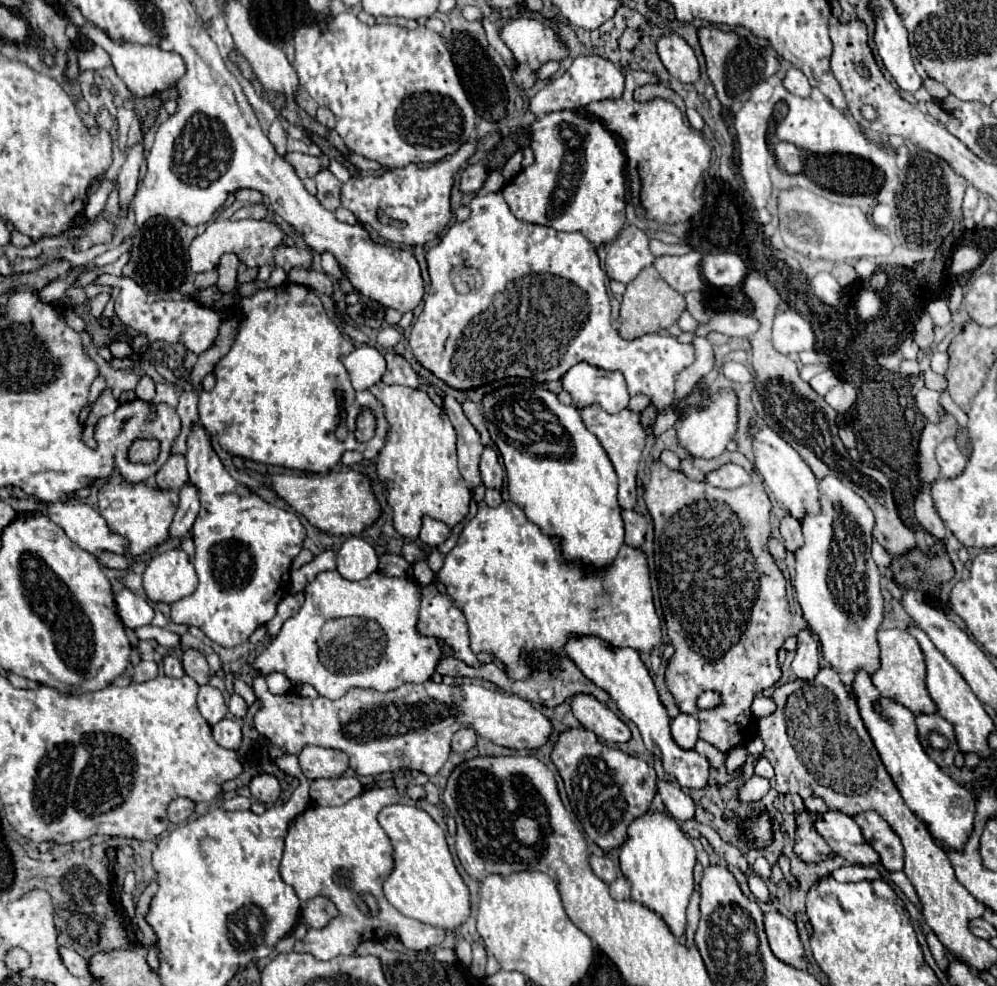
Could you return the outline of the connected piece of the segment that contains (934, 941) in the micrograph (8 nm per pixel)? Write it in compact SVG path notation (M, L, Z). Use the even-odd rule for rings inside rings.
M928 933L928 937L926 937L926 943L928 943L928 947L930 947L930 951L932 951L932 955L934 955L934 959L936 959L936 963L938 963L938 967L940 969L946 969L946 965L948 965L948 959L946 959L946 949L942 947L942 943L940 943L940 939L934 935L934 933Z

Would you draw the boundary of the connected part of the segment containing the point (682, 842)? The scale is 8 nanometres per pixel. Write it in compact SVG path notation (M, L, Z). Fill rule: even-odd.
M650 809L632 819L626 831L626 841L620 847L620 869L632 883L632 899L662 915L670 931L680 937L686 929L686 907L694 891L692 869L696 851L678 823L660 809Z

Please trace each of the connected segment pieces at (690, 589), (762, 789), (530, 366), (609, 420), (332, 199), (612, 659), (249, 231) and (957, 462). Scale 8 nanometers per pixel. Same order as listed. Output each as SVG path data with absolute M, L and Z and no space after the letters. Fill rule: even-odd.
M734 451L734 453L728 453L728 461L734 461L734 463L740 463L750 475L752 475L752 483L748 485L742 485L742 487L736 487L736 489L730 489L730 491L724 491L724 489L716 489L704 481L694 481L694 479L688 479L682 471L674 471L670 467L666 467L662 461L654 461L650 465L650 483L644 487L644 501L646 501L646 507L648 507L648 513L652 515L652 521L654 521L654 563L656 563L656 579L660 583L660 601L662 601L662 611L664 611L664 619L666 619L666 627L668 627L668 637L676 649L676 653L672 655L670 663L668 663L668 669L666 669L666 683L668 683L668 689L672 691L674 695L674 701L678 705L680 711L684 713L690 713L690 715L696 715L698 721L700 721L700 737L708 743L712 743L714 747L718 747L720 751L730 751L732 747L738 747L738 745L746 745L746 741L750 741L752 737L756 737L756 717L752 717L752 711L750 711L750 705L752 705L752 699L756 693L772 687L778 679L780 679L780 667L778 667L778 649L782 647L782 643L790 637L790 635L796 635L800 629L806 627L806 621L792 615L790 609L788 609L788 599L786 599L786 579L782 575L782 571L776 567L774 563L774 557L770 555L768 551L768 537L770 537L770 499L764 491L764 485L762 485L762 479L760 475L756 473L754 465L740 453L740 451ZM706 689L714 689L714 691L720 691L722 693L722 703L720 707L716 709L708 709L708 711L702 711L696 707L696 697L706 691Z
M752 775L750 779L746 779L738 791L738 801L740 803L748 803L748 801L760 801L770 790L771 785L768 779Z
M502 193L476 195L470 201L472 215L464 223L454 223L442 241L426 255L430 273L430 293L424 311L412 325L410 347L416 359L456 389L472 389L504 377L528 377L534 381L554 381L576 363L588 361L602 369L622 371L630 395L644 393L658 409L668 409L674 399L676 375L692 365L694 347L680 343L668 333L650 333L632 341L622 339L612 325L610 299L606 295L604 277L596 249L582 233L562 233L552 227L520 221L508 209ZM456 265L480 271L484 287L466 295L456 293L450 283L450 271Z
M586 405L580 409L582 421L586 427L600 439L602 447L606 449L616 475L618 475L618 503L622 509L634 509L636 505L636 471L638 471L638 461L642 457L644 445L646 445L646 431L640 425L640 413L632 413L632 409L622 409L620 413L604 413L600 405Z
M320 169L318 175L314 177L314 181L318 187L316 199L320 201L320 205L324 205L324 209L328 209L328 211L336 211L340 207L342 181L338 181L330 169Z
M578 637L574 641L566 643L566 655L578 665L578 669L600 689L604 689L618 705L620 713L636 723L636 727L642 733L646 749L650 749L656 757L660 757L666 773L674 775L680 787L684 789L704 789L708 785L710 765L708 759L698 755L694 749L682 749L672 739L670 733L670 717L664 705L660 703L660 697L656 693L656 685L640 659L640 653L634 649L616 649L606 645L604 641L596 637Z
M216 219L206 227L202 235L198 235L192 245L190 245L190 267L194 273L204 273L212 271L220 257L224 253L236 253L238 259L250 267L258 269L262 265L270 267L282 267L286 273L290 269L308 269L312 265L312 255L308 249L300 247L288 247L282 243L284 241L284 231L276 221L254 221L254 219L240 219L240 221L230 221L230 219Z
M948 439L944 445L936 449L936 459L940 465L940 475L944 479L958 477L966 467L966 457L960 453L960 449L956 449L954 439Z

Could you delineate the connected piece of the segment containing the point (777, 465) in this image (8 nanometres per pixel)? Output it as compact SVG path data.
M752 421L750 425L750 437L752 437L752 449L754 449L754 459L756 459L756 469L762 475L764 483L770 487L778 503L784 505L784 509L794 515L796 519L802 519L804 513L818 513L820 503L818 503L818 479L810 471L810 467L802 461L802 457L780 437L776 435L770 427L760 425Z

